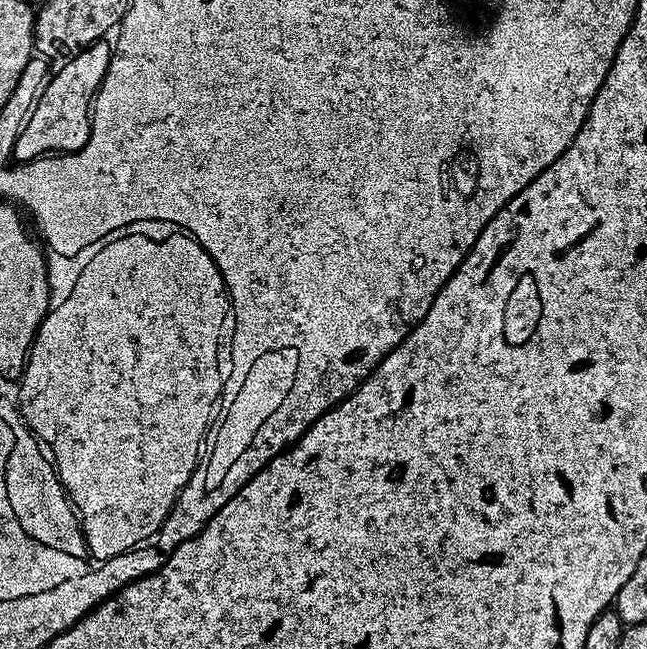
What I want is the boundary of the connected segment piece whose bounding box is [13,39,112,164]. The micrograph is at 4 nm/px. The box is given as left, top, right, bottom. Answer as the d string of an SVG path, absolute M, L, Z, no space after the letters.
M98 40L69 57L47 84L37 104L33 105L23 128L17 135L13 159L20 164L49 154L76 152L88 143L91 132L91 110L96 92L109 68L112 46Z

